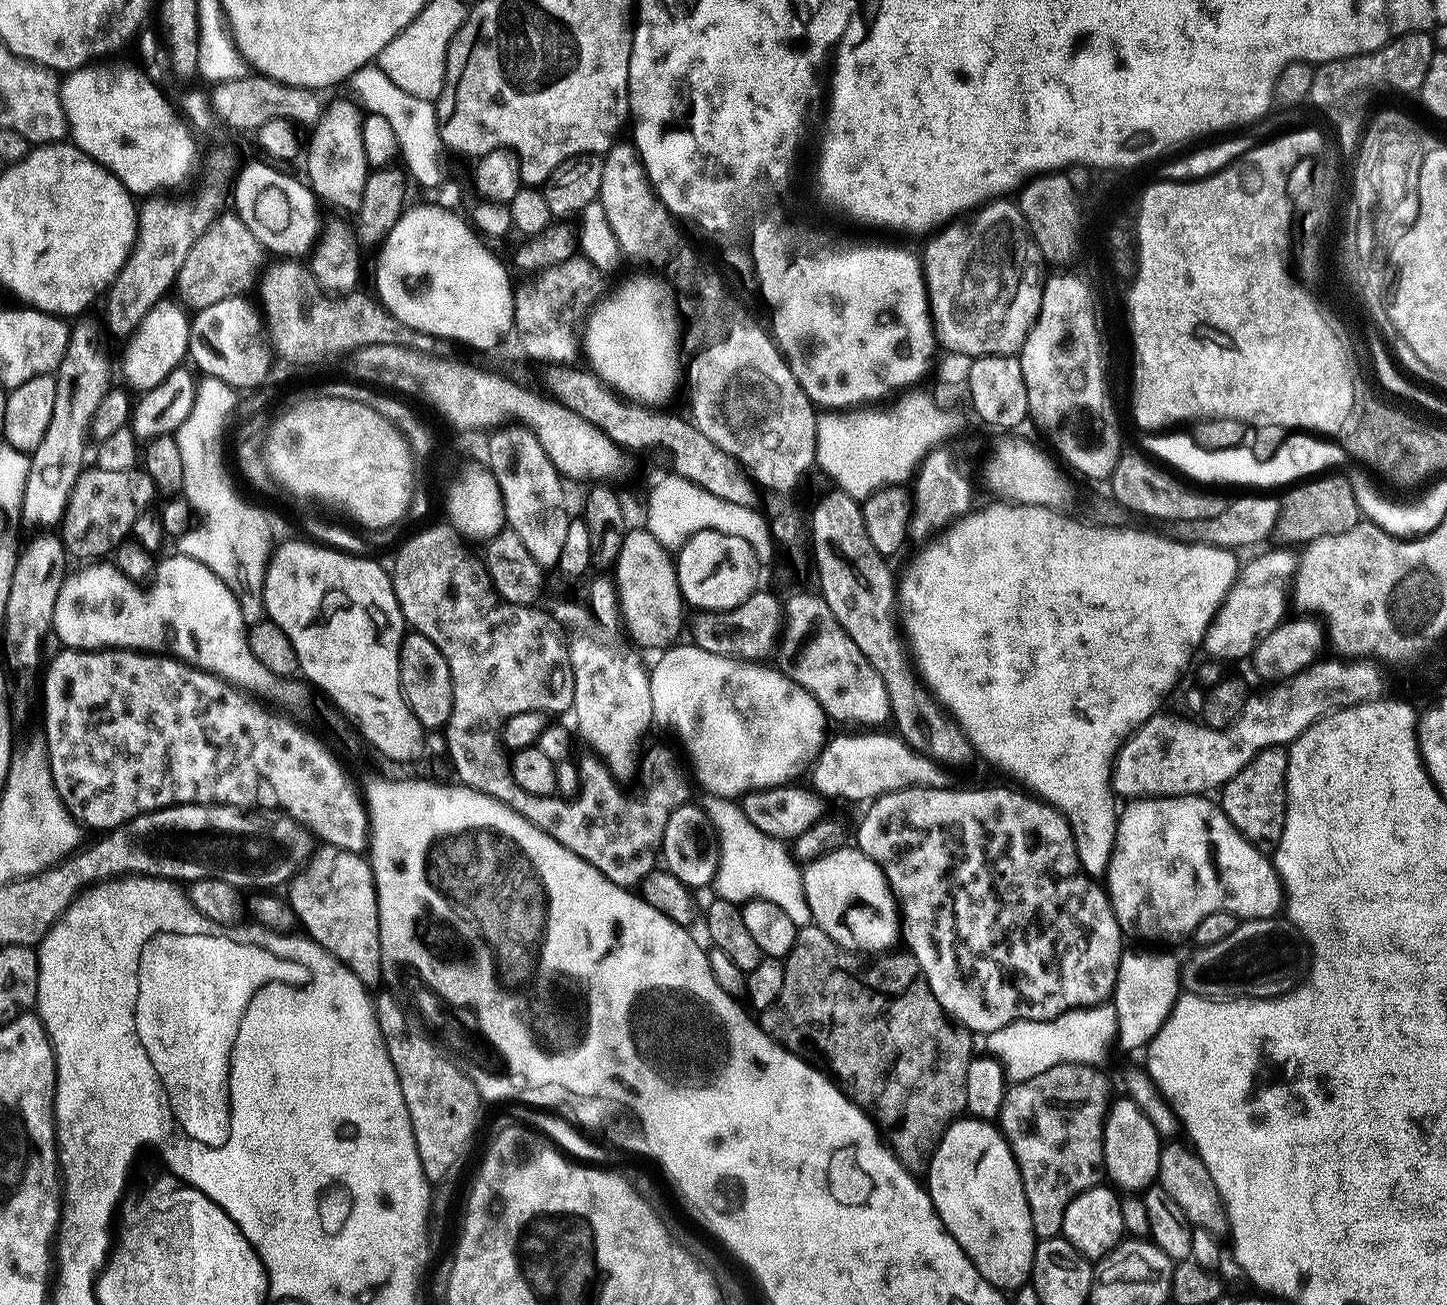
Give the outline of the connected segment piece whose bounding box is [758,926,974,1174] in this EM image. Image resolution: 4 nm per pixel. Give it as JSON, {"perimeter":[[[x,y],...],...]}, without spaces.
{"perimeter":[[[815,926],[799,929],[794,938],[794,946],[790,950],[790,954],[783,957],[782,960],[784,965],[782,994],[778,994],[775,1002],[769,1008],[763,1009],[759,1013],[758,1023],[760,1029],[767,1036],[772,1037],[776,1043],[781,1044],[783,1048],[787,1048],[789,1052],[793,1052],[795,1056],[801,1058],[821,1056],[828,1063],[829,1069],[827,1068],[827,1071],[830,1073],[831,1079],[838,1085],[840,1091],[852,1103],[859,1105],[865,1113],[870,1114],[877,1129],[882,1133],[883,1139],[888,1147],[891,1148],[892,1155],[896,1157],[896,1161],[910,1173],[924,1174],[927,1173],[928,1163],[932,1161],[934,1150],[944,1136],[944,1132],[955,1120],[961,1119],[965,1115],[968,1107],[968,1099],[966,1098],[966,1086],[968,1085],[966,1082],[966,1070],[970,1066],[972,1059],[974,1059],[974,1052],[972,1052],[974,1036],[963,1024],[956,1023],[944,1011],[943,1006],[938,1002],[938,998],[934,998],[934,994],[928,985],[928,979],[924,977],[924,971],[920,969],[918,962],[912,955],[892,955],[896,954],[888,954],[883,958],[873,959],[876,960],[873,964],[860,964],[861,957],[857,953],[848,952],[842,946],[835,944],[822,929]]]}

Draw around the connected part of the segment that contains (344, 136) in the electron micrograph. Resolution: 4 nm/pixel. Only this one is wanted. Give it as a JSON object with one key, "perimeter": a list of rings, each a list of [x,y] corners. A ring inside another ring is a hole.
{"perimeter":[[[355,99],[336,100],[323,109],[322,115],[311,129],[312,141],[308,144],[307,183],[321,201],[336,208],[355,210],[362,202],[362,190],[369,174],[366,146],[362,142],[364,117],[361,105]]]}

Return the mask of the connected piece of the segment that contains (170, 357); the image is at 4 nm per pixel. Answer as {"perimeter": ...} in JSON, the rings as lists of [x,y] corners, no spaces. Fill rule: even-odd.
{"perimeter":[[[175,299],[159,300],[140,320],[135,332],[127,337],[124,357],[118,360],[118,372],[124,375],[129,389],[136,388],[137,393],[146,392],[158,386],[170,370],[181,367],[188,356],[188,326],[190,316]],[[132,387],[132,388],[131,388]]]}

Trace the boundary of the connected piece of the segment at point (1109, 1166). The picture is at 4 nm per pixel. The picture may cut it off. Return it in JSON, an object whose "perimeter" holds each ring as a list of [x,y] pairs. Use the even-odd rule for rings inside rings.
{"perimeter":[[[1123,1098],[1113,1108],[1111,1105],[1107,1109],[1104,1122],[1104,1171],[1117,1189],[1125,1188],[1125,1193],[1136,1194],[1155,1185],[1160,1174],[1161,1147],[1162,1137],[1135,1101]]]}

